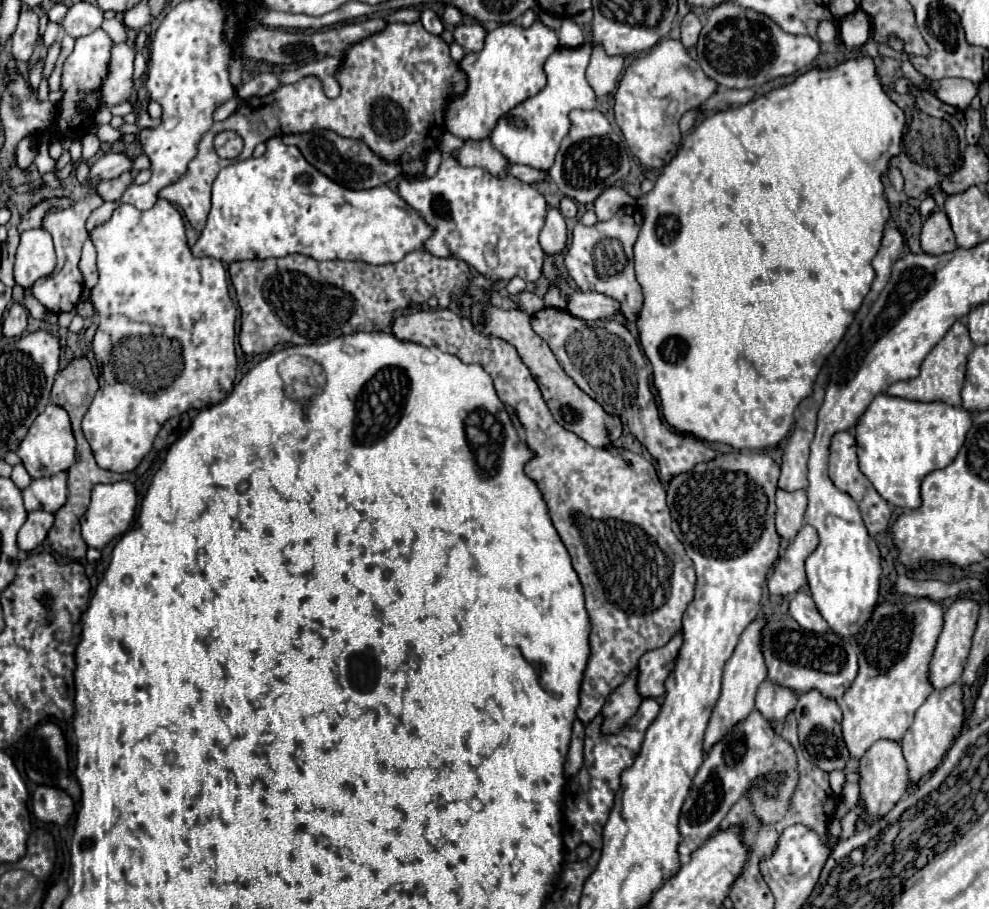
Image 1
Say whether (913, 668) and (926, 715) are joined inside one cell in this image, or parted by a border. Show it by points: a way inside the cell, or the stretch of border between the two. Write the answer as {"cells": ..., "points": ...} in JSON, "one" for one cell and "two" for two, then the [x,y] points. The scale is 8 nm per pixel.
{"cells":"two","points":[[901,741],[914,720],[915,712],[925,703],[925,700],[927,700],[929,694],[934,689]]}

